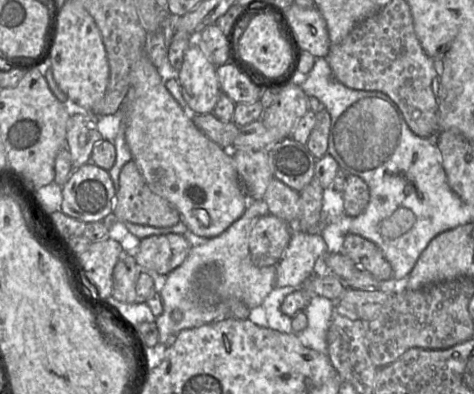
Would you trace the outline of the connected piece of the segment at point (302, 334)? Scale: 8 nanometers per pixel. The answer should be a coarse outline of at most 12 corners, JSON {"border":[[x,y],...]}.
{"border":[[311,296],[308,324],[295,333],[304,346],[328,354],[334,301]]}

